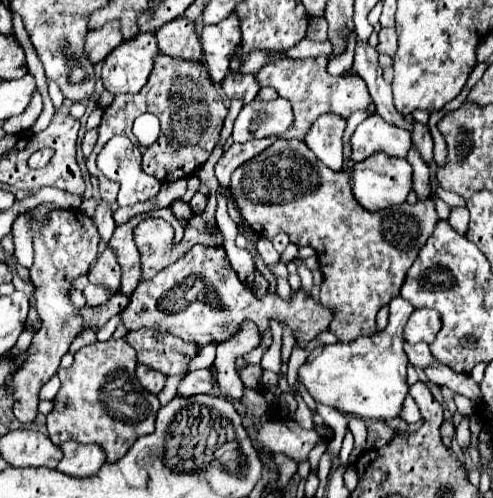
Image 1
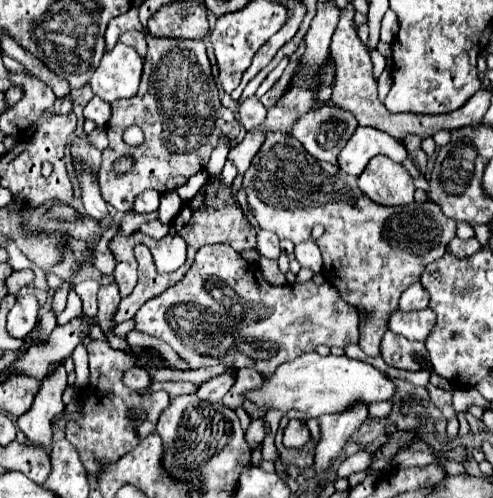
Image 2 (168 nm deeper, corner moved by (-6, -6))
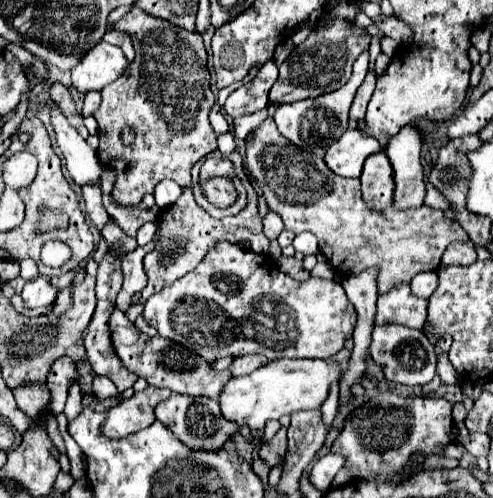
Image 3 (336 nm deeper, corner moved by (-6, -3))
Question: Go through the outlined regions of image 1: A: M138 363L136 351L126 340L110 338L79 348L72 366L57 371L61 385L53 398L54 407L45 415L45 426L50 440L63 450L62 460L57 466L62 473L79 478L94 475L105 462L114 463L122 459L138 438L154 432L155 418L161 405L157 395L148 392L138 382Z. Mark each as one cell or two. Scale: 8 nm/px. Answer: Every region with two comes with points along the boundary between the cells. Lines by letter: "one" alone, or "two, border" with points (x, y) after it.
A: two, border (58, 444), (67, 440), (97, 443), (105, 452), (107, 461)

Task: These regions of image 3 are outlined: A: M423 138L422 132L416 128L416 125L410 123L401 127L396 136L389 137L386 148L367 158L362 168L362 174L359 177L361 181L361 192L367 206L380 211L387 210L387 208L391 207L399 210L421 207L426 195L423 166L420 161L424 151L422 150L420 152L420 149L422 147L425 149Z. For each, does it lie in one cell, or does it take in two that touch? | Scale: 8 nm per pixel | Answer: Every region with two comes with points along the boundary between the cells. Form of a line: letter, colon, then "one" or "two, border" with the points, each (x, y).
A: two, border (384, 149), (392, 167), (392, 206)

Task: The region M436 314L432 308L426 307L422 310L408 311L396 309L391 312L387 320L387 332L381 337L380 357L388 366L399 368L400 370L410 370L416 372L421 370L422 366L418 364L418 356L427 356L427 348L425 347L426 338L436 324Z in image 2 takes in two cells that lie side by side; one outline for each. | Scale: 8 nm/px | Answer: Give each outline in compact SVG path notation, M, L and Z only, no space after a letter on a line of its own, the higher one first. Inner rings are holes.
M430 307L408 312L396 309L387 320L387 331L405 336L407 340L425 343L429 333L432 333L436 319L436 314Z
M387 331L380 342L380 357L388 366L400 370L416 372L422 366L418 364L418 356L427 356L425 343L407 340L405 336L396 335L395 332Z

